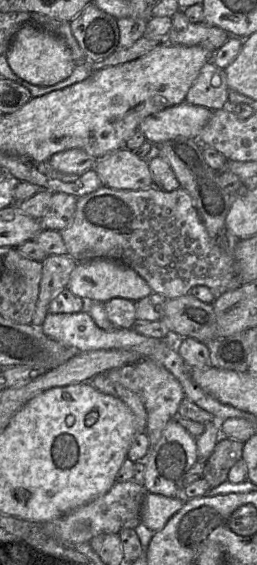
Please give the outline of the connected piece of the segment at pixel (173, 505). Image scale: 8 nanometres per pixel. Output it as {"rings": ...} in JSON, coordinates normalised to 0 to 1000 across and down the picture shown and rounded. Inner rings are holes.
{"rings":[[[572,873],[549,901],[549,924],[591,942],[638,935],[658,919],[716,894],[712,880],[658,881],[634,876]]]}

